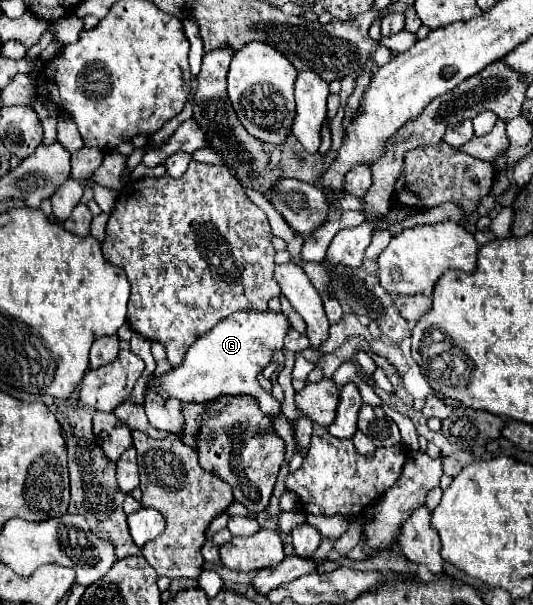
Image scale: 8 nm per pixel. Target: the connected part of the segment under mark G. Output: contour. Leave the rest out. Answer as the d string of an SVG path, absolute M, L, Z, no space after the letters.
M243 310L227 316L203 338L199 338L185 354L179 368L171 368L165 376L157 378L163 396L177 398L181 402L207 402L223 394L249 394L259 402L259 408L267 416L275 416L281 404L265 394L257 382L257 376L271 364L273 356L283 348L283 338L291 330L291 322L283 312L255 312Z

